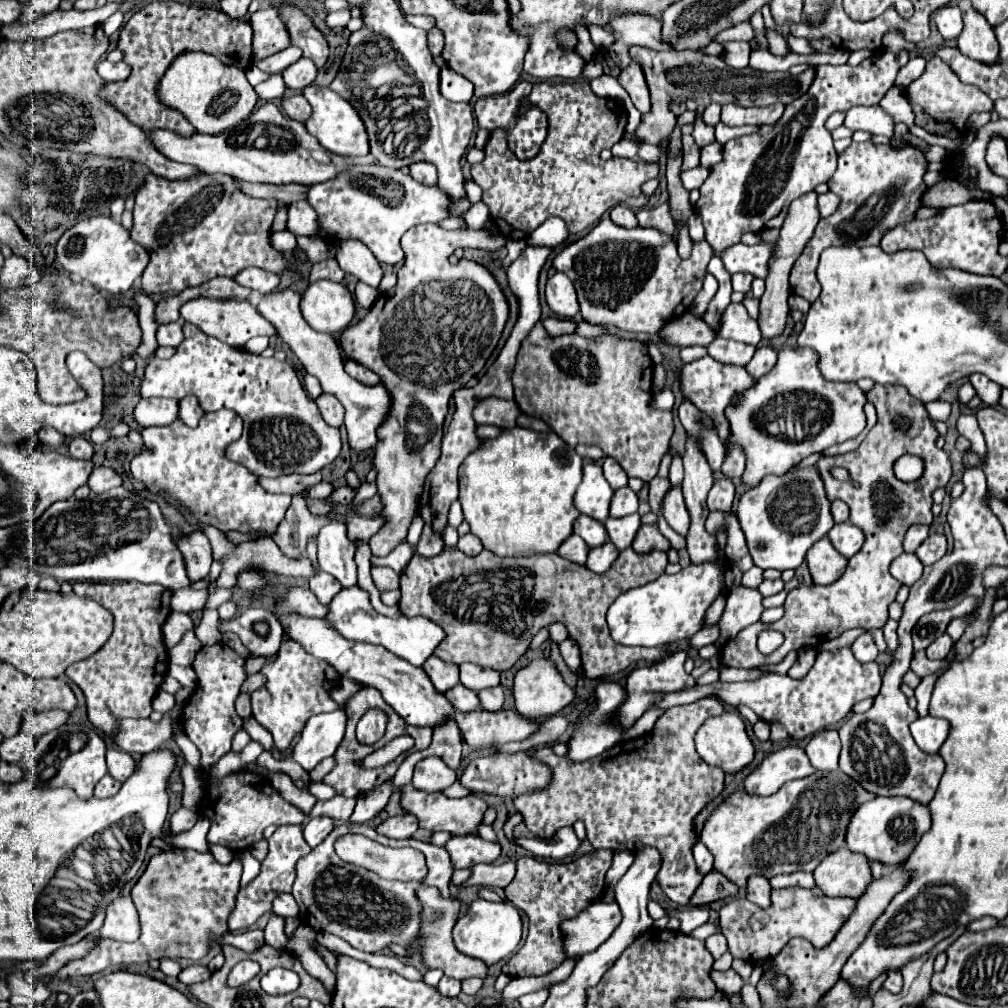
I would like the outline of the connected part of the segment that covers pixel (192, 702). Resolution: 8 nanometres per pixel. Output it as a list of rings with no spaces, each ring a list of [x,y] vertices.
[[[214,644],[214,646],[202,646],[196,654],[196,660],[192,664],[198,682],[196,688],[188,700],[188,704],[182,710],[182,726],[188,734],[188,738],[200,748],[202,752],[202,766],[208,768],[214,764],[222,754],[231,750],[234,734],[242,728],[242,718],[234,710],[234,700],[240,694],[240,686],[246,680],[244,674],[244,658],[238,656],[230,646],[226,644]]]

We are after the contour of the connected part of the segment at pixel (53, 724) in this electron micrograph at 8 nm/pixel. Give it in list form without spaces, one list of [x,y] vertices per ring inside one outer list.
[[[48,710],[48,712],[28,712],[24,716],[22,722],[22,730],[32,738],[38,740],[40,736],[44,736],[50,730],[60,728],[62,724],[66,724],[66,720],[70,718],[68,712],[64,710]]]

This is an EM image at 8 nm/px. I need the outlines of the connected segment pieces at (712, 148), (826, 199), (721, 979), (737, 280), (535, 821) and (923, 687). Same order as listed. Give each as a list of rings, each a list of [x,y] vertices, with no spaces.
[[[718,142],[708,144],[702,148],[702,156],[700,156],[700,166],[704,168],[712,168],[714,164],[718,164],[722,160],[722,146]]]
[[[826,192],[826,194],[820,194],[820,196],[818,196],[818,210],[820,210],[822,218],[830,216],[836,208],[838,208],[838,196],[836,196],[836,194]]]
[[[730,968],[730,970],[726,970],[726,972],[712,970],[710,976],[712,976],[712,982],[716,984],[716,988],[718,988],[720,992],[726,992],[726,994],[740,992],[740,990],[744,988],[744,984],[746,984],[746,980],[744,980],[734,968]]]
[[[738,272],[738,274],[732,276],[732,288],[734,288],[736,292],[746,294],[746,292],[750,290],[752,280],[754,280],[754,276],[750,276],[750,274],[740,274],[740,272]]]
[[[714,696],[696,700],[686,706],[676,706],[674,710],[666,710],[656,720],[652,732],[644,734],[642,738],[622,740],[608,752],[580,764],[572,764],[564,760],[564,756],[556,756],[552,750],[534,750],[530,756],[534,760],[538,758],[540,764],[548,764],[548,768],[552,768],[552,784],[548,784],[544,792],[528,792],[528,796],[516,796],[514,808],[522,814],[528,830],[538,838],[554,836],[560,828],[582,820],[586,824],[586,834],[594,850],[628,850],[634,854],[644,850],[646,846],[656,848],[662,856],[662,866],[656,876],[656,882],[672,902],[686,906],[690,902],[690,896],[702,882],[702,874],[698,874],[692,858],[692,846],[698,838],[694,820],[702,812],[702,808],[706,808],[724,790],[724,772],[702,762],[694,748],[694,734],[698,732],[704,720],[720,716],[722,712],[724,706]]]
[[[928,676],[928,678],[922,678],[922,682],[918,684],[916,688],[916,700],[918,700],[918,714],[920,716],[926,716],[928,714],[928,704],[930,704],[930,696],[932,696],[932,688],[936,684],[936,678],[938,676]]]

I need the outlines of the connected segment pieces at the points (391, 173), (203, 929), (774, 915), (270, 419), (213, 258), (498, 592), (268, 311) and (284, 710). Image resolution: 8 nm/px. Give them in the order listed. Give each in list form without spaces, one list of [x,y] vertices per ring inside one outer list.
[[[380,164],[348,168],[348,172],[340,172],[340,176],[336,176],[336,180],[326,180],[324,184],[312,184],[312,186],[308,186],[306,200],[308,200],[308,204],[312,204],[312,208],[318,214],[318,232],[316,232],[316,236],[312,236],[314,240],[352,240],[352,238],[360,240],[362,244],[366,244],[372,250],[372,254],[376,256],[376,260],[380,264],[384,262],[390,266],[396,266],[402,262],[402,246],[400,246],[402,234],[416,224],[438,222],[438,220],[446,218],[448,204],[450,204],[448,196],[444,196],[444,192],[440,192],[438,186],[428,188],[428,186],[412,180],[412,176],[402,174],[402,170],[386,168]]]
[[[170,844],[170,850],[162,850],[152,856],[144,874],[132,888],[132,900],[140,916],[140,938],[136,942],[108,940],[94,936],[94,948],[88,950],[84,958],[66,962],[48,978],[32,980],[32,1000],[46,1002],[50,998],[50,980],[66,980],[72,976],[98,974],[104,970],[120,970],[130,964],[142,964],[152,958],[172,958],[172,960],[202,960],[218,940],[228,934],[228,916],[236,904],[236,892],[240,888],[242,864],[232,860],[230,864],[220,864],[210,852],[182,850]]]
[[[816,886],[812,890],[806,888],[784,888],[772,890],[770,908],[760,908],[750,900],[732,900],[720,910],[720,930],[728,940],[728,950],[734,958],[742,958],[748,962],[756,960],[772,960],[794,936],[802,936],[810,940],[816,948],[824,948],[832,942],[840,926],[850,918],[856,906],[854,898],[830,898],[822,894]]]
[[[184,324],[184,336],[184,342],[176,348],[176,354],[172,358],[150,358],[144,372],[144,380],[140,384],[140,398],[160,396],[182,400],[184,396],[196,396],[204,412],[216,412],[222,408],[236,410],[236,414],[244,420],[244,432],[240,440],[232,442],[226,448],[226,458],[250,468],[250,472],[256,476],[274,478],[282,474],[312,474],[318,472],[322,466],[330,464],[340,454],[340,432],[322,420],[314,400],[308,398],[296,376],[296,370],[290,364],[278,362],[276,358],[256,356],[242,348],[226,346],[220,340],[206,336],[192,324]]]
[[[150,174],[144,186],[136,194],[134,226],[130,230],[132,240],[142,244],[150,254],[150,264],[142,276],[142,290],[146,294],[182,292],[190,286],[200,286],[216,276],[234,278],[248,266],[260,266],[264,270],[280,274],[286,260],[270,246],[270,224],[278,210],[276,200],[258,200],[240,194],[232,176],[226,174],[200,174],[188,180],[166,180]]]
[[[446,548],[434,558],[412,556],[400,576],[402,598],[398,606],[404,616],[424,616],[446,632],[446,638],[436,648],[438,658],[456,664],[472,662],[498,672],[512,668],[538,630],[562,622],[580,648],[584,676],[598,680],[628,668],[632,662],[656,664],[668,656],[666,646],[636,648],[616,644],[606,624],[610,604],[626,590],[660,578],[666,564],[666,552],[636,554],[628,548],[620,552],[608,572],[596,574],[558,554],[500,558],[488,550],[482,550],[478,556],[464,556],[456,548]]]
[[[282,290],[282,292],[266,294],[258,304],[258,312],[262,312],[262,316],[276,328],[278,336],[298,356],[298,360],[302,362],[306,372],[320,380],[322,390],[328,394],[334,394],[342,402],[342,406],[346,408],[344,424],[348,430],[350,448],[354,448],[358,452],[374,448],[378,442],[376,432],[378,432],[380,424],[388,418],[388,408],[392,408],[390,392],[386,392],[382,384],[376,384],[376,386],[358,384],[358,380],[354,380],[352,376],[348,376],[344,372],[344,364],[342,364],[342,356],[340,356],[340,348],[338,348],[336,340],[330,334],[316,332],[308,326],[308,322],[304,320],[304,316],[300,312],[300,294],[298,292]]]
[[[296,640],[282,642],[280,652],[274,660],[262,666],[260,674],[266,678],[264,686],[250,694],[252,700],[252,716],[274,736],[274,744],[280,752],[284,752],[292,740],[302,732],[308,718],[320,712],[334,712],[338,706],[330,696],[330,690],[338,684],[340,676],[328,668],[328,664],[308,656]]]

